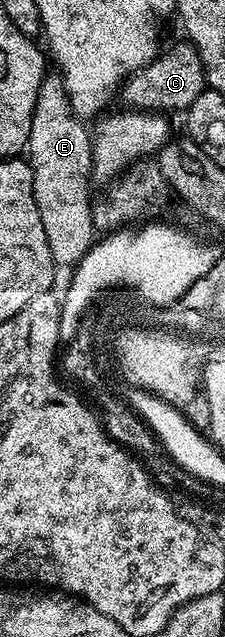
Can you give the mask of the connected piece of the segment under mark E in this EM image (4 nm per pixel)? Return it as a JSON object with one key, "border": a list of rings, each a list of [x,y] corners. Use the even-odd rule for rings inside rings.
{"border":[[[58,73],[47,74],[39,87],[38,99],[35,101],[26,155],[32,171],[34,201],[42,218],[42,227],[45,228],[51,257],[56,265],[62,269],[76,266],[96,241],[96,232],[93,227],[92,197],[88,195],[88,183],[92,181],[92,140],[89,128],[85,128],[83,125],[85,125],[83,120],[70,107],[64,80]]]}

